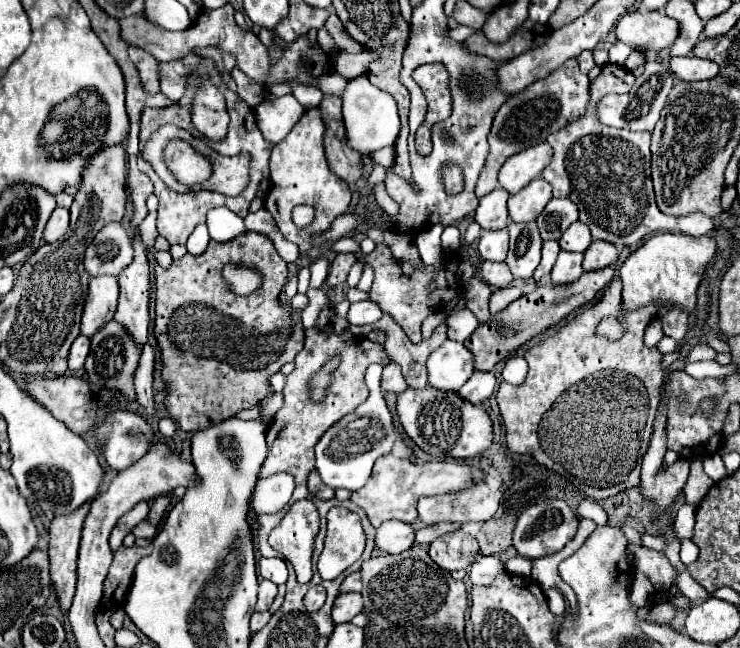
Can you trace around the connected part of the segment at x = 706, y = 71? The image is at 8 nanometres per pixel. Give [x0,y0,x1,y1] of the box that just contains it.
[669,55,719,81]

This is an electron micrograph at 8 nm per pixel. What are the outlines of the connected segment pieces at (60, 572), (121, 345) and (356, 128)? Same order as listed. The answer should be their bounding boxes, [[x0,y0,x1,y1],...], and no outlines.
[[49,503,89,613],[85,321,143,401],[343,75,399,157]]

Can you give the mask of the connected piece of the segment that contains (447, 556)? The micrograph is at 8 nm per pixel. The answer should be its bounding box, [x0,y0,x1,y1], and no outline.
[429,529,479,571]

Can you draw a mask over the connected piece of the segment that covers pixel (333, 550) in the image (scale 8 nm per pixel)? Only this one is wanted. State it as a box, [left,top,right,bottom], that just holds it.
[317,507,365,579]

